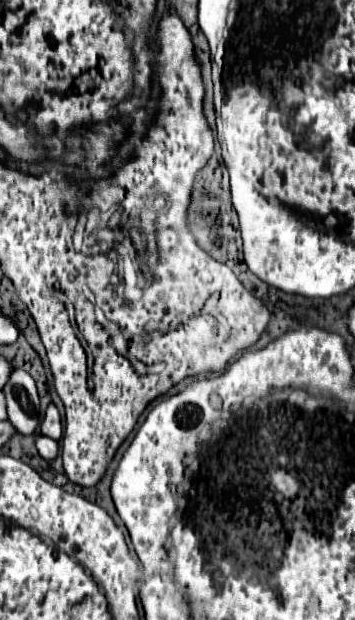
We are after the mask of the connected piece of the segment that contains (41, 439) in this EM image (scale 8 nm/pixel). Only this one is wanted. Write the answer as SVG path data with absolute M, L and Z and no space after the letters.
M36 436L36 448L38 448L38 452L40 452L40 456L44 460L52 460L56 456L56 452L58 452L56 440L46 438L46 436Z

